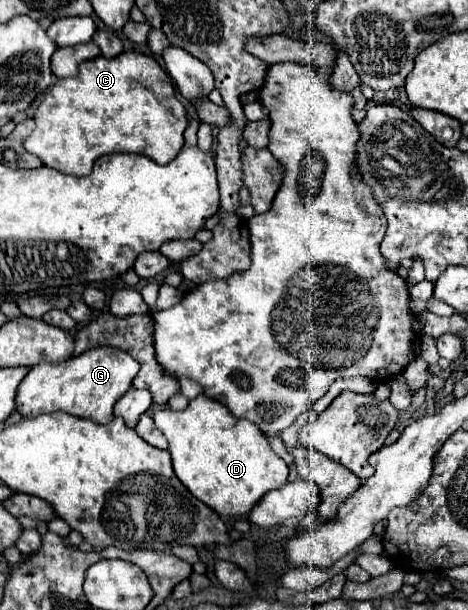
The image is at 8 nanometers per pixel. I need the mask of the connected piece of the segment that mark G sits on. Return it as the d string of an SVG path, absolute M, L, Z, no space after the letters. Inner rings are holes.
M97 346L57 364L41 362L23 378L17 392L17 410L27 418L61 410L107 424L113 420L113 404L131 388L137 372L139 362L115 346Z

